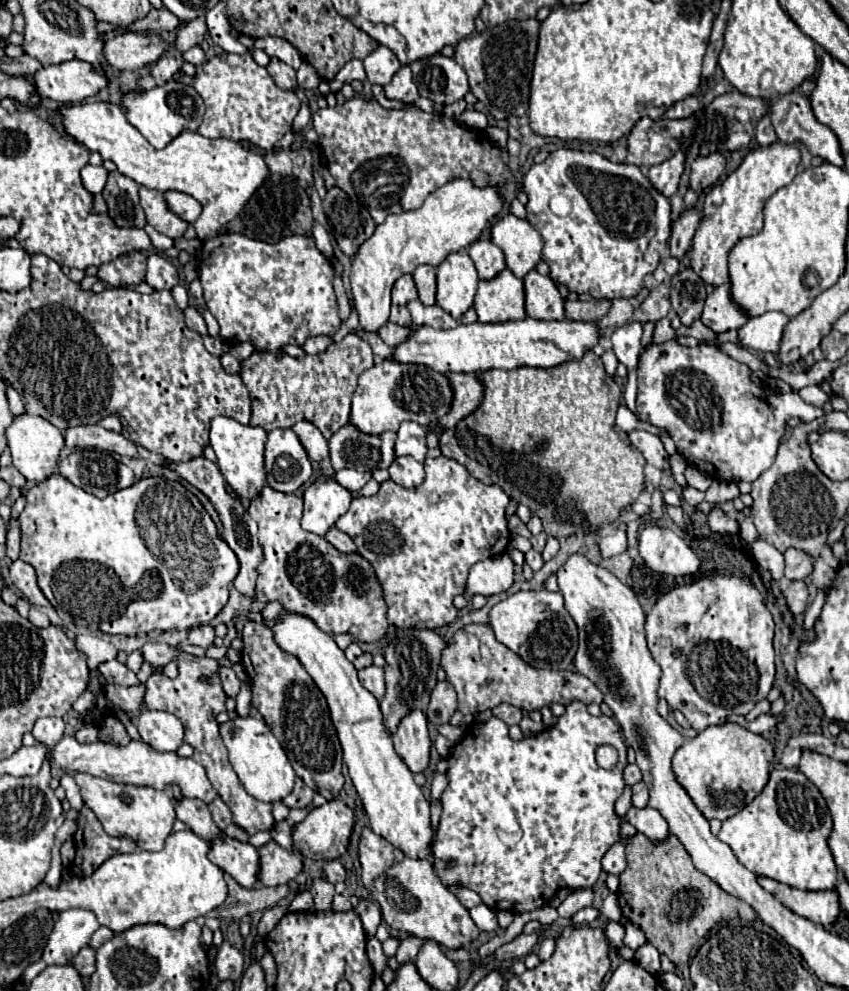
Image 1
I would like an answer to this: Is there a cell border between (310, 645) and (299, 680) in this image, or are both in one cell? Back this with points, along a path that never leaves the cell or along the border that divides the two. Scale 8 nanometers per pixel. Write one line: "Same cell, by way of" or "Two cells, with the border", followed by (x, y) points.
Two cells, with the border (272, 625), (275, 642), (280, 646), (280, 649), (298, 657), (302, 662), (303, 668), (306, 668), (318, 689), (324, 694), (333, 724)

